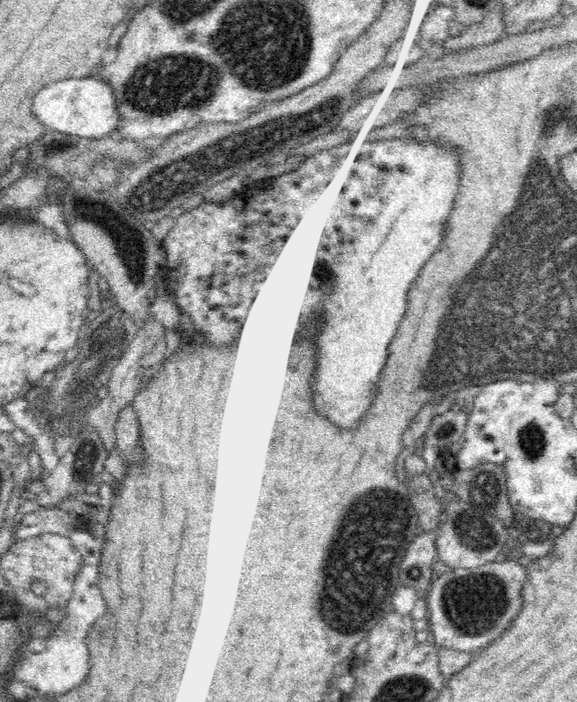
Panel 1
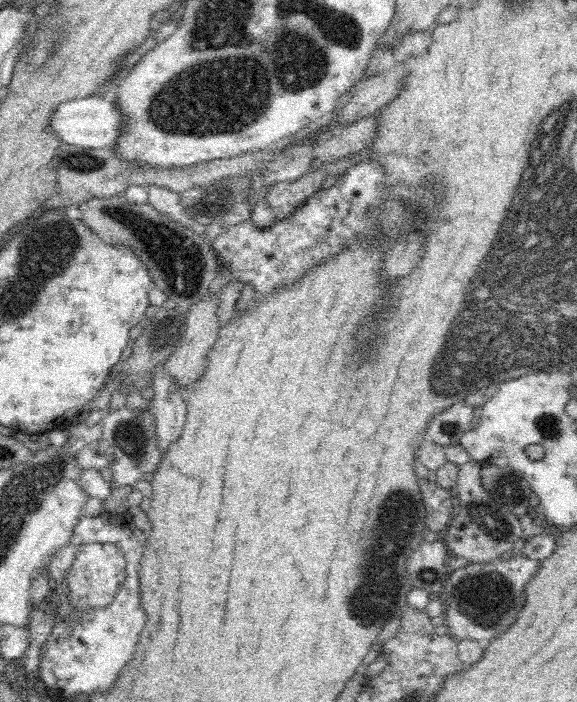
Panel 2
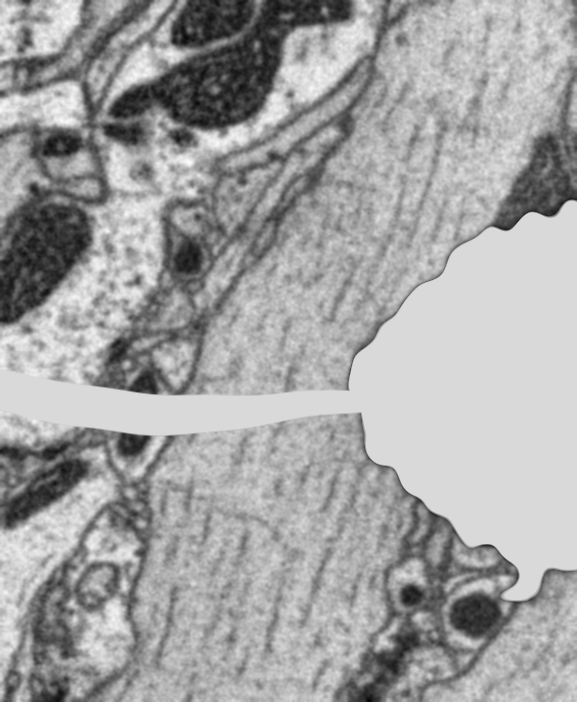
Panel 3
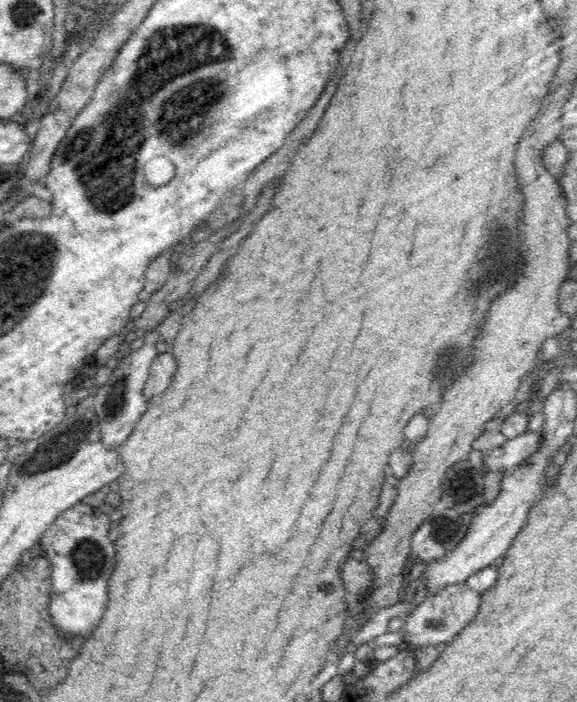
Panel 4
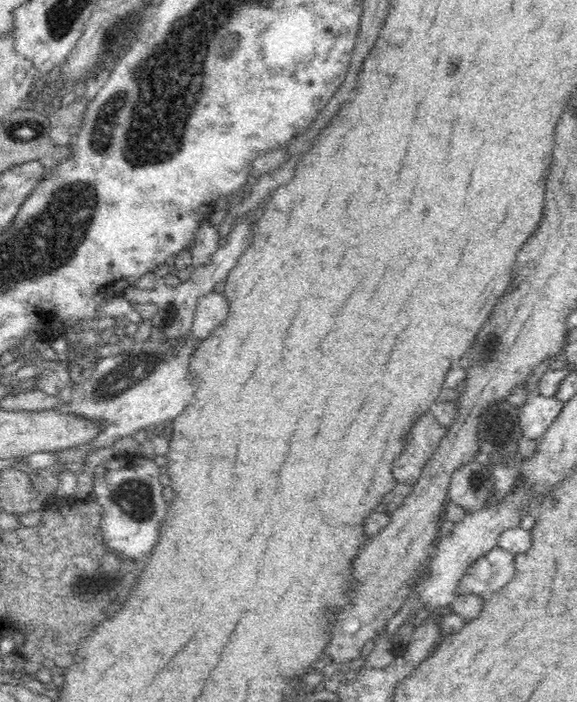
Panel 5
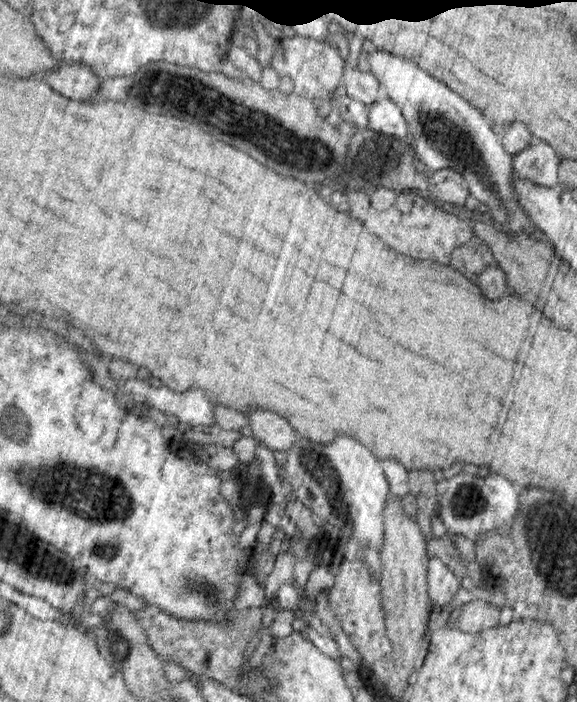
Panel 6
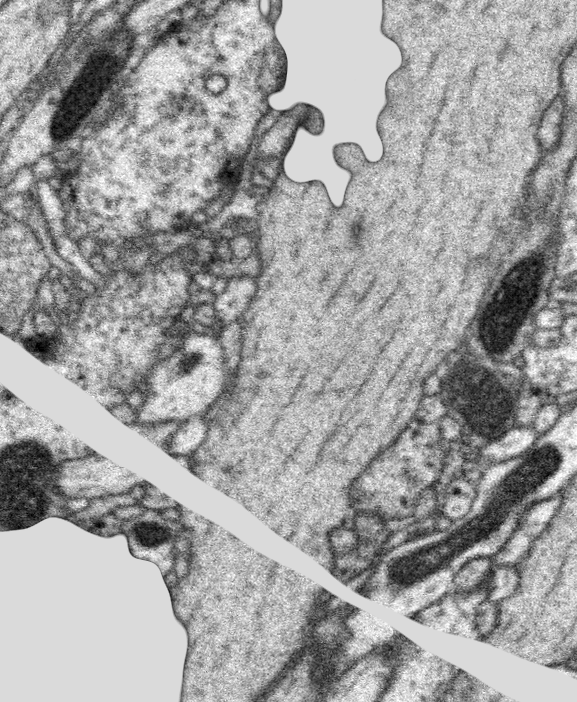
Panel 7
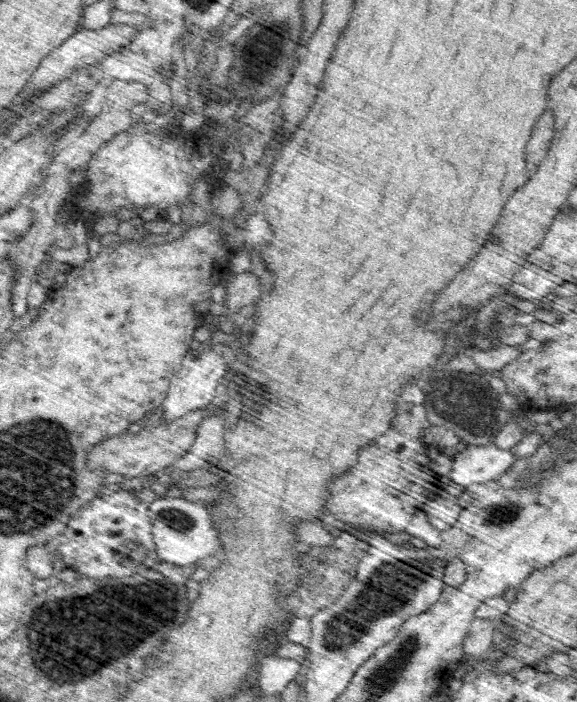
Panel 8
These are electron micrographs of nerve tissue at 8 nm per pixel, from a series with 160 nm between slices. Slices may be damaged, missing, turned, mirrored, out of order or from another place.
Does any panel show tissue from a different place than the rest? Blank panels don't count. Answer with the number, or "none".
none

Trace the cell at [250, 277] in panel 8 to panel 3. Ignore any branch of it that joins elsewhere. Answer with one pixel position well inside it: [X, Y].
[175, 359]

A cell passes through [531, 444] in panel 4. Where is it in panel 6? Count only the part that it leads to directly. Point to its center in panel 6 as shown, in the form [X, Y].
[385, 116]

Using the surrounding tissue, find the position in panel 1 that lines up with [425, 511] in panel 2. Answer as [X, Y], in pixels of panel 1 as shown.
[409, 516]

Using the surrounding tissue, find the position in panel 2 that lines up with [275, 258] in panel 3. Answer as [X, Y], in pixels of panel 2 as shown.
[273, 273]

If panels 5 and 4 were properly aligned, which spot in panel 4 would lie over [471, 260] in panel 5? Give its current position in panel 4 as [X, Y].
[426, 306]

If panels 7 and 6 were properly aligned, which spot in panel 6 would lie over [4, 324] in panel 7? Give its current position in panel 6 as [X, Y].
[276, 644]

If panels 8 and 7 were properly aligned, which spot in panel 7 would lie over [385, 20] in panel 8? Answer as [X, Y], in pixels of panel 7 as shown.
[388, 14]

